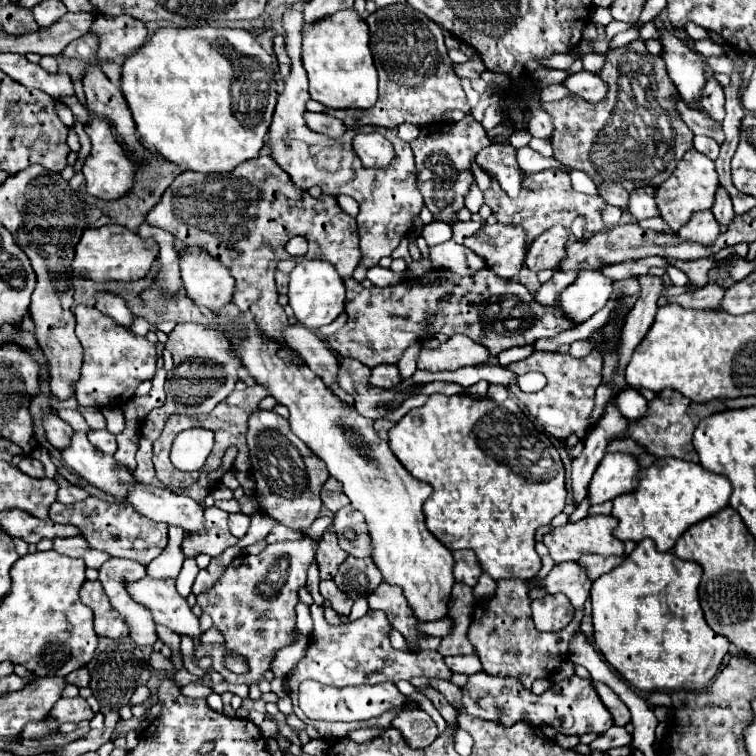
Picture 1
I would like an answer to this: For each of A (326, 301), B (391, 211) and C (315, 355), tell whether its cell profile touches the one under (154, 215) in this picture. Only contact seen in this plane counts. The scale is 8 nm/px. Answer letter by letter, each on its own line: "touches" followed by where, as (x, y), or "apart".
A: touches (328, 262)
B: touches (286, 172)
C: touches (290, 345)

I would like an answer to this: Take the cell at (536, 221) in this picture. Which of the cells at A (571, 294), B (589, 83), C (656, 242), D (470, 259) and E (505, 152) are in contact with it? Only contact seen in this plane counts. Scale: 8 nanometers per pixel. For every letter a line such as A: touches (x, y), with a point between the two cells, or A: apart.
A: apart
B: apart
C: touches (597, 232)
D: apart
E: touches (506, 191)

